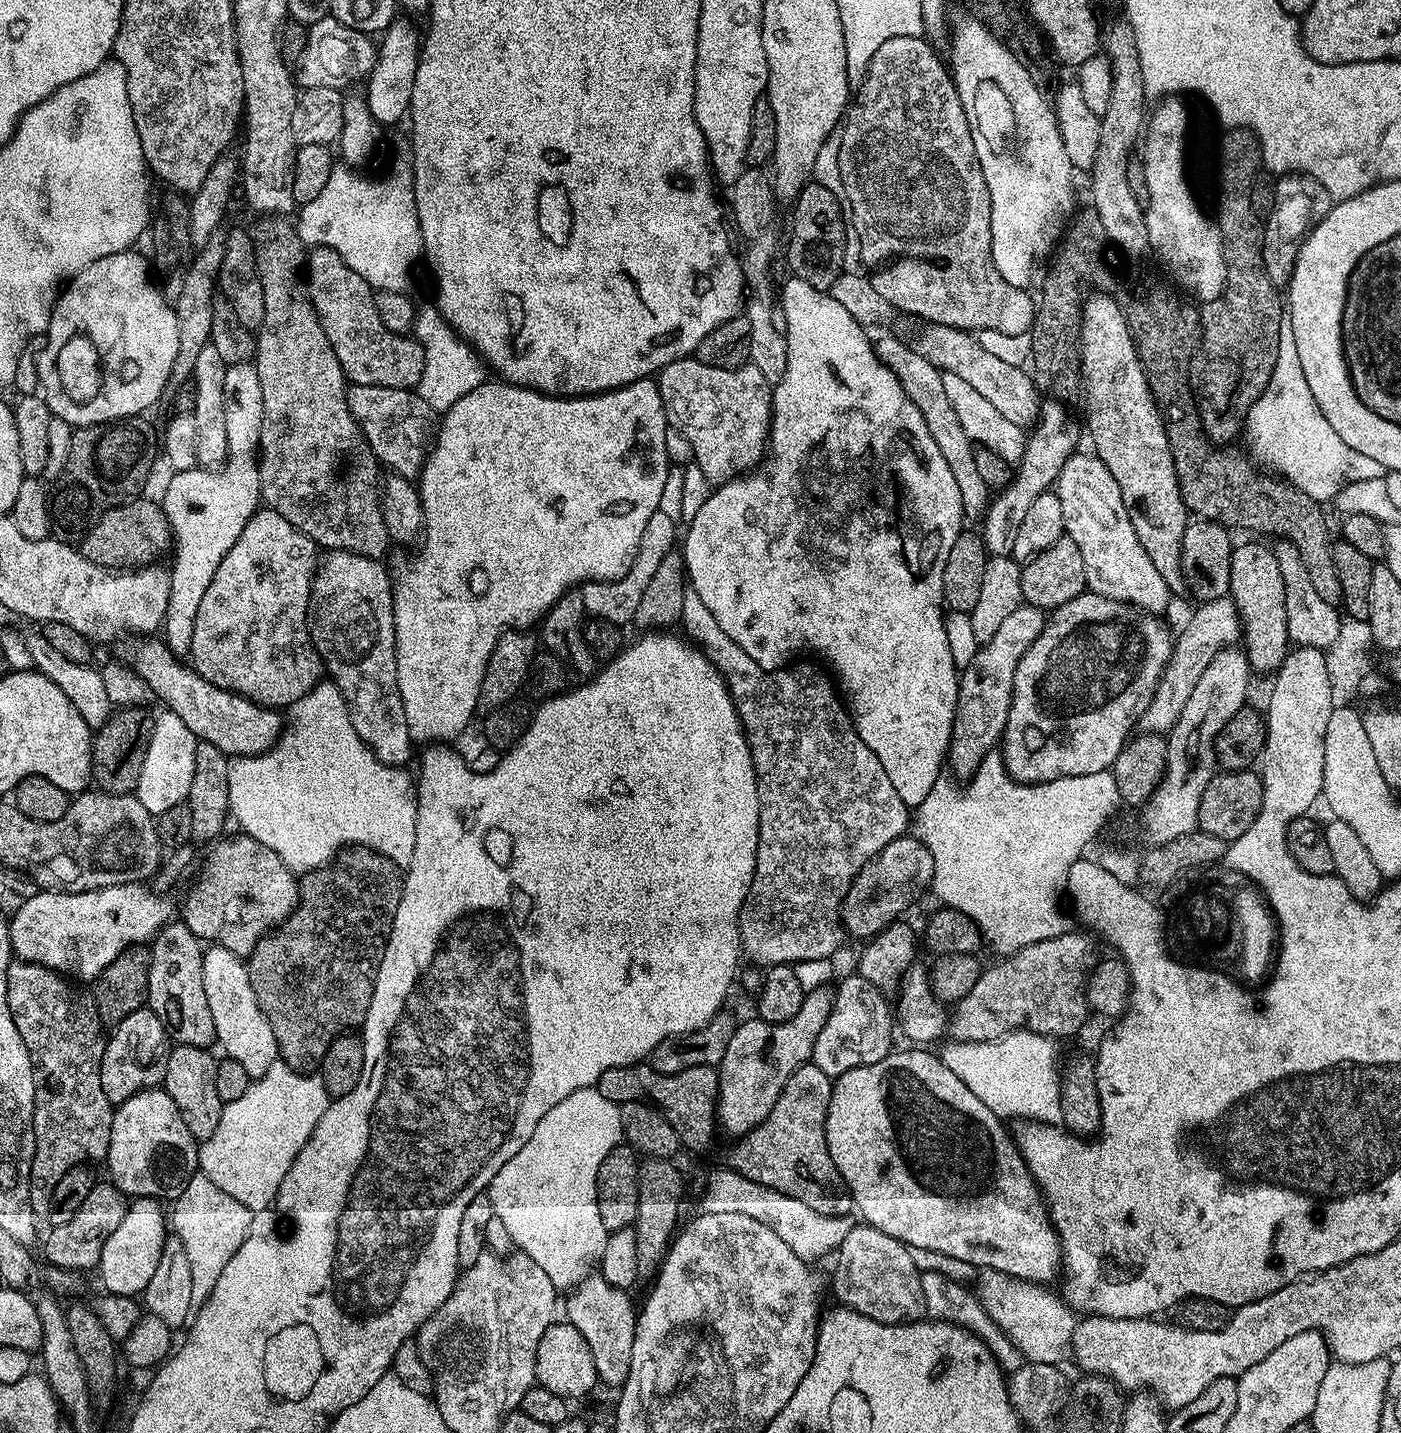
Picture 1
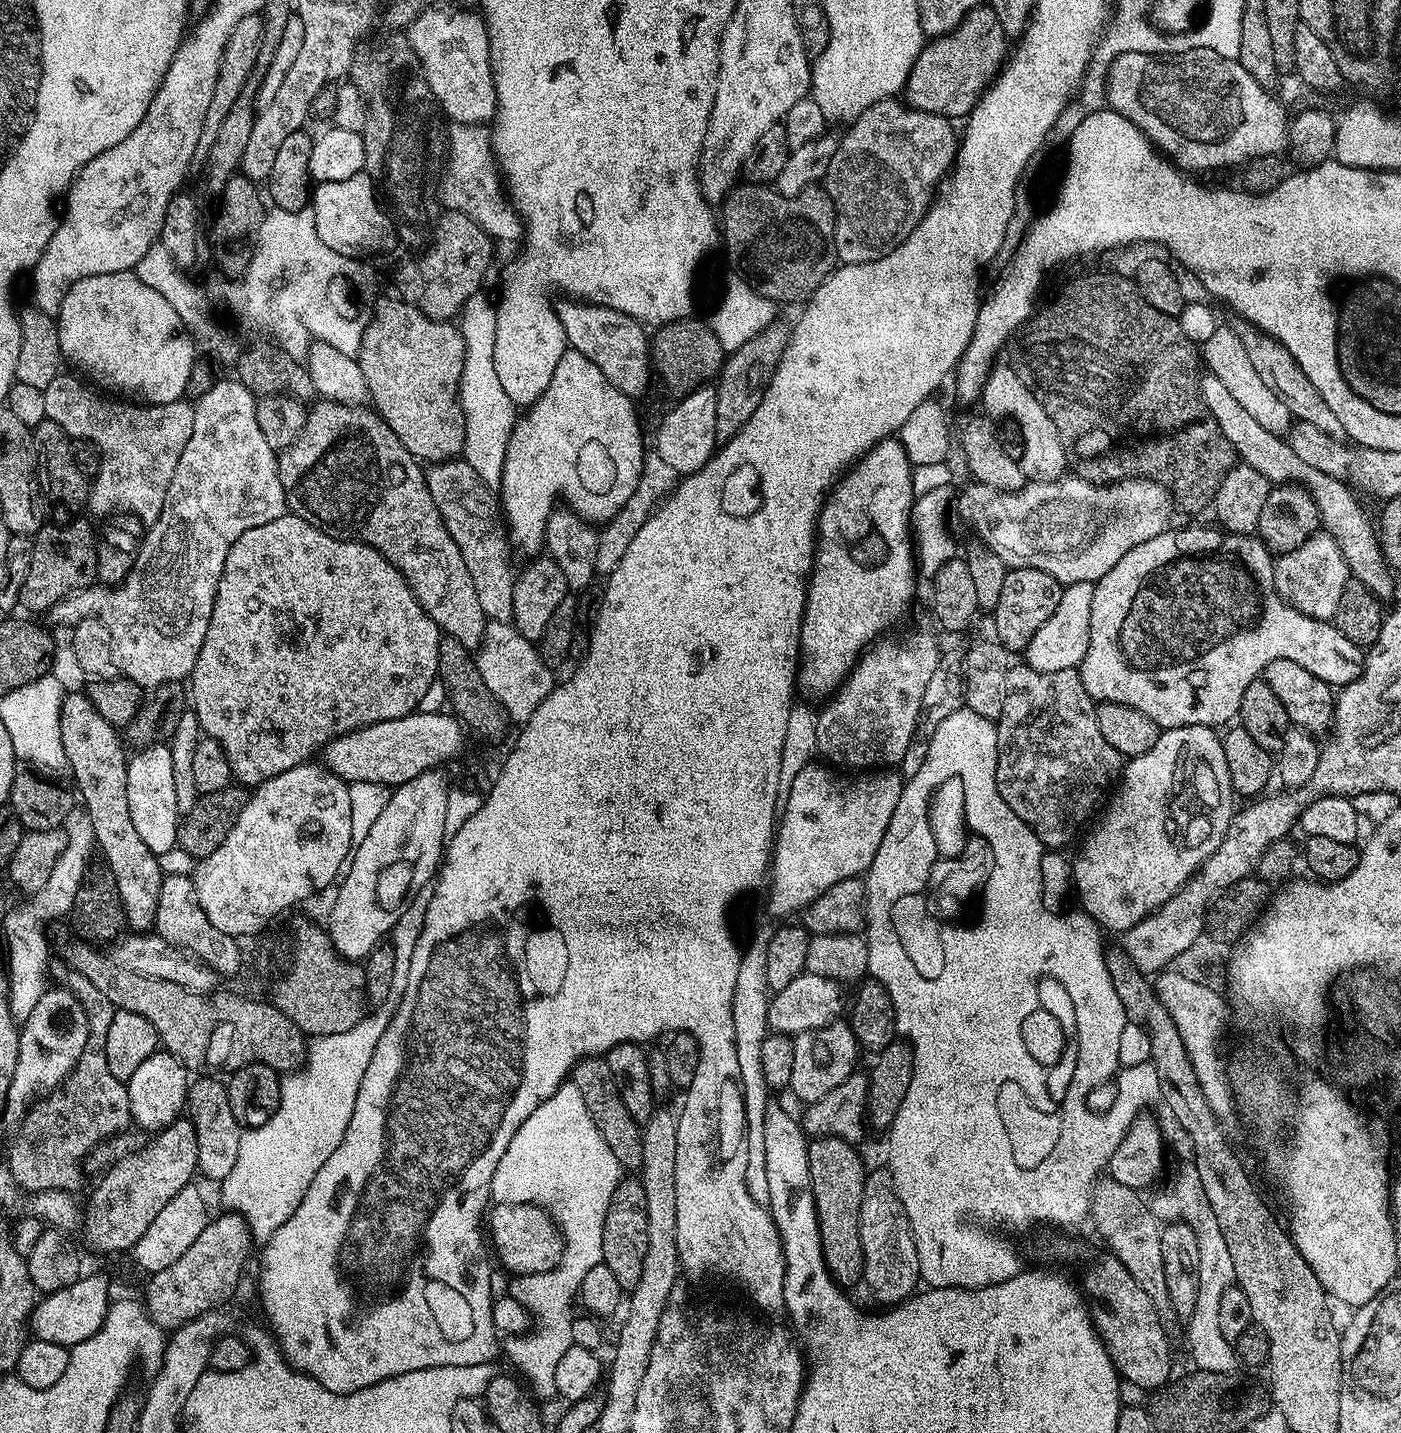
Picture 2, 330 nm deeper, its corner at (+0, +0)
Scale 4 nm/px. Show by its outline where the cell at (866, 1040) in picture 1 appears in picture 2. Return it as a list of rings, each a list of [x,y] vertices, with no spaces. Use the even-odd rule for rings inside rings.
[[[837,1018],[831,1024],[815,1028],[809,1032],[797,1032],[794,1036],[794,1074],[790,1074],[790,1092],[793,1092],[798,1099],[804,1100],[805,1105],[813,1104],[822,1094],[830,1094],[834,1086],[846,1082],[848,1076],[857,1071],[856,1055],[862,1052],[859,1044],[856,1042],[856,1035],[852,1029],[851,1023]]]

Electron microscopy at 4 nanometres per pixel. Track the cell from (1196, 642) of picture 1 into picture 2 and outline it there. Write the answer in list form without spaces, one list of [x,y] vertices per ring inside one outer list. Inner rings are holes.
[[[1323,530],[1313,532],[1308,540],[1302,542],[1302,546],[1298,546],[1294,551],[1277,555],[1272,570],[1272,581],[1279,596],[1302,614],[1315,620],[1331,621],[1335,617],[1338,602],[1342,598],[1342,590],[1346,590],[1349,579],[1348,563],[1346,558],[1342,558],[1342,550],[1338,546],[1338,542],[1334,542],[1332,535]]]

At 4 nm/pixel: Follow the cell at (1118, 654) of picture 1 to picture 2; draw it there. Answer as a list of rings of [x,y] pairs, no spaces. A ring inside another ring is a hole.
[[[1219,527],[1212,528],[1180,528],[1163,532],[1158,538],[1150,538],[1150,542],[1142,542],[1134,546],[1118,562],[1118,566],[1111,568],[1107,574],[1096,581],[1094,602],[1090,602],[1090,644],[1079,666],[1082,686],[1086,686],[1086,694],[1090,694],[1093,701],[1106,704],[1125,704],[1134,706],[1134,710],[1142,710],[1146,718],[1153,720],[1160,729],[1181,728],[1206,724],[1209,726],[1227,725],[1237,719],[1242,706],[1242,694],[1250,682],[1261,679],[1262,673],[1270,662],[1275,660],[1289,660],[1298,662],[1298,666],[1306,666],[1310,674],[1322,678],[1322,682],[1333,686],[1343,686],[1360,677],[1364,666],[1365,653],[1361,645],[1350,642],[1338,631],[1335,623],[1326,620],[1315,620],[1302,614],[1298,609],[1287,604],[1276,592],[1272,581],[1274,556],[1263,540],[1255,535],[1233,536]]]

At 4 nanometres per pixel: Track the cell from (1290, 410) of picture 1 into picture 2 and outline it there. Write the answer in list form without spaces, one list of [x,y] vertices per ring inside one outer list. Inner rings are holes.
[[[1217,326],[1214,334],[1210,338],[1202,341],[1202,360],[1208,363],[1207,371],[1213,376],[1222,378],[1222,383],[1230,390],[1230,395],[1252,415],[1266,430],[1277,434],[1284,434],[1291,429],[1294,423],[1294,417],[1291,412],[1282,410],[1280,395],[1262,378],[1258,378],[1258,370],[1254,370],[1242,342],[1236,337],[1235,331],[1231,327]]]

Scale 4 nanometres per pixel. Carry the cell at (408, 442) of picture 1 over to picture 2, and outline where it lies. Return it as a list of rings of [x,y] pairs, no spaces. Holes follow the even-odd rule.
[[[463,458],[433,463],[427,469],[426,479],[430,498],[434,498],[434,506],[438,506],[438,514],[442,514],[442,522],[450,538],[458,542],[458,550],[462,550],[470,578],[474,578],[474,590],[478,590],[478,602],[482,605],[485,617],[511,621],[516,576],[514,568],[512,572],[508,530],[502,519],[497,493],[486,482],[482,482],[482,478],[478,478],[474,466],[467,464]]]

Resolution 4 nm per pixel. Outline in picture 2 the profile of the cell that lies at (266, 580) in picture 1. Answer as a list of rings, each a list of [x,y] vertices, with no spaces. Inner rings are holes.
[[[285,514],[246,530],[230,554],[226,554],[226,566],[222,566],[222,578],[214,598],[214,610],[210,614],[210,626],[206,626],[206,642],[198,650],[198,662],[190,677],[192,683],[191,711],[195,712],[200,723],[200,731],[209,740],[216,740],[222,746],[230,762],[233,781],[240,786],[255,786],[294,770],[294,766],[305,763],[311,752],[319,753],[325,744],[334,738],[344,736],[356,728],[365,728],[378,722],[402,718],[417,711],[424,695],[438,680],[438,646],[442,639],[440,627],[422,610],[412,588],[404,575],[392,565],[378,550],[359,540],[341,540],[323,532],[315,524],[306,522],[301,516]]]

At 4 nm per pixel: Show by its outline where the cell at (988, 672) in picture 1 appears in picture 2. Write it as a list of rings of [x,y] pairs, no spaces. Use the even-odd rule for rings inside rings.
[[[1074,582],[1064,588],[1058,610],[1038,626],[1038,632],[1030,638],[1028,647],[1022,656],[1034,670],[1049,672],[1050,670],[1079,669],[1090,644],[1090,602],[1094,602],[1095,584],[1090,582]]]

